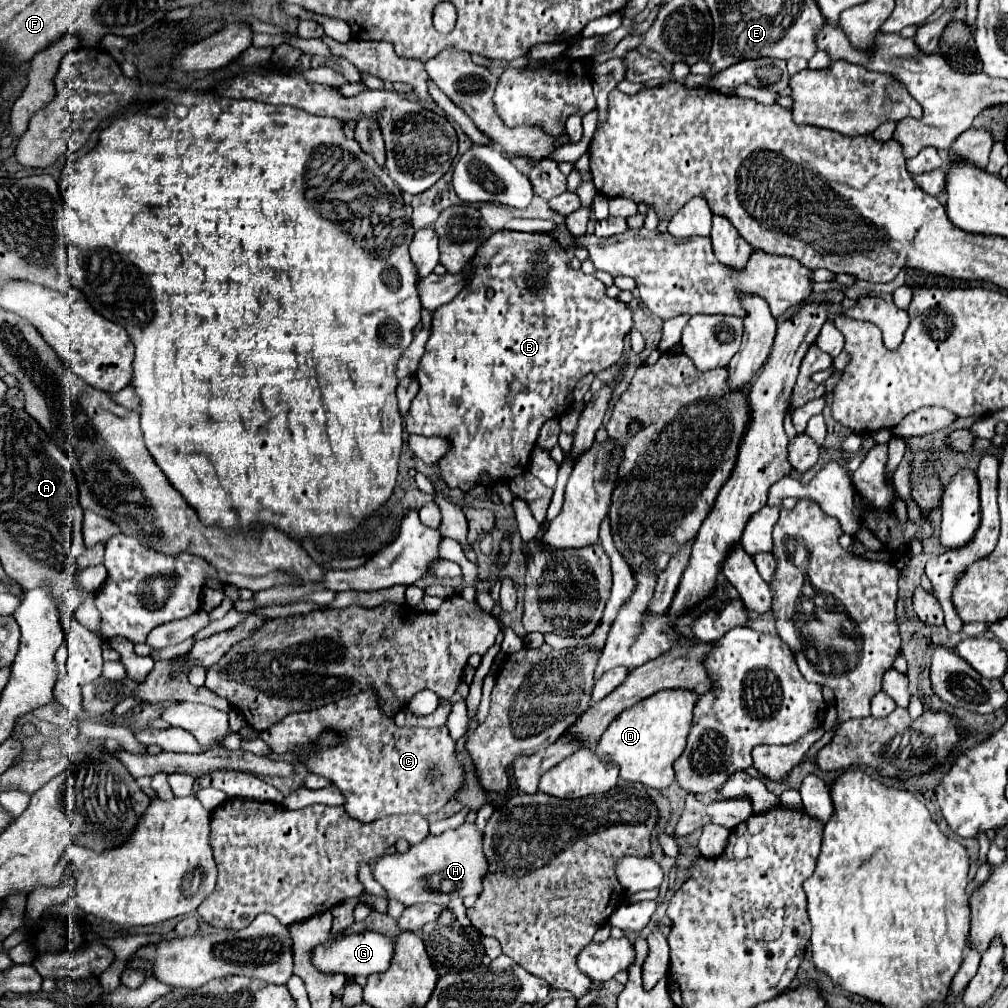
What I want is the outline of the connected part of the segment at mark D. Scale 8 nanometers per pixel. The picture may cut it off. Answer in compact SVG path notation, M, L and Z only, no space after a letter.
M662 689L642 699L608 725L596 745L596 755L604 761L618 763L620 779L624 781L640 781L656 789L668 787L676 779L674 761L686 747L696 701L698 693L688 689Z

